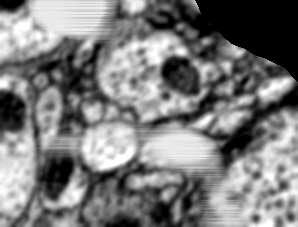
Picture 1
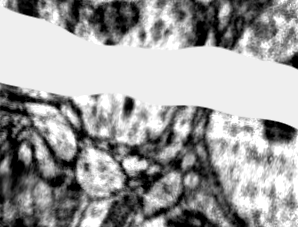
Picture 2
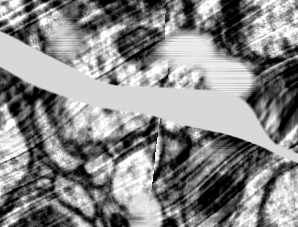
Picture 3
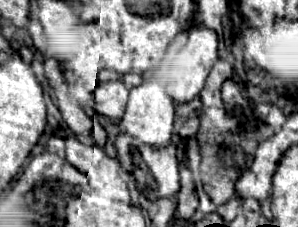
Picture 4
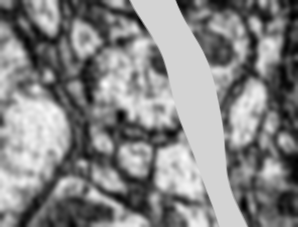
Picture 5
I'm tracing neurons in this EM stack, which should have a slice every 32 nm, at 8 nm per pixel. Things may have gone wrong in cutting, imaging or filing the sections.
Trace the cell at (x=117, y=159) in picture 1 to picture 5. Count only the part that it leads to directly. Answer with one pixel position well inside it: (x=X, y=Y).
(x=180, y=175)

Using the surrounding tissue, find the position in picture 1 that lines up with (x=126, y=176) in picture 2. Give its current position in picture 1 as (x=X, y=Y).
(x=86, y=130)

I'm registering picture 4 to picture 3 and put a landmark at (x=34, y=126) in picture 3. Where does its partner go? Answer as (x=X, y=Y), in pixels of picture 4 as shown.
(x=48, y=80)

